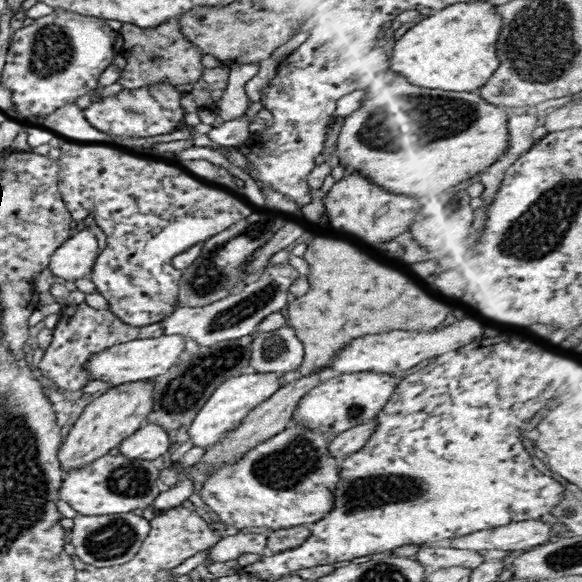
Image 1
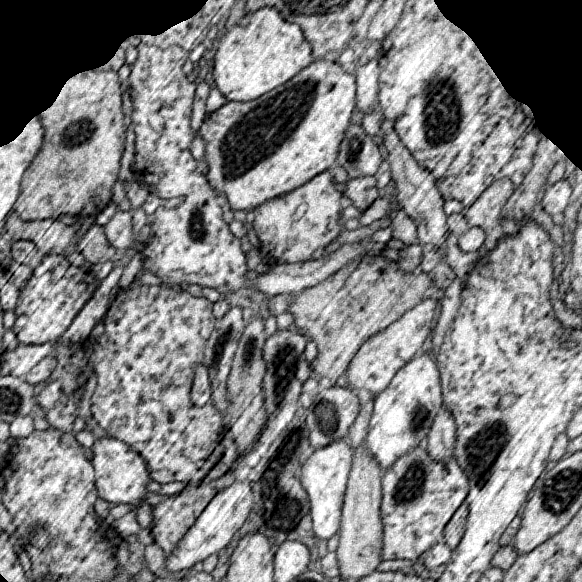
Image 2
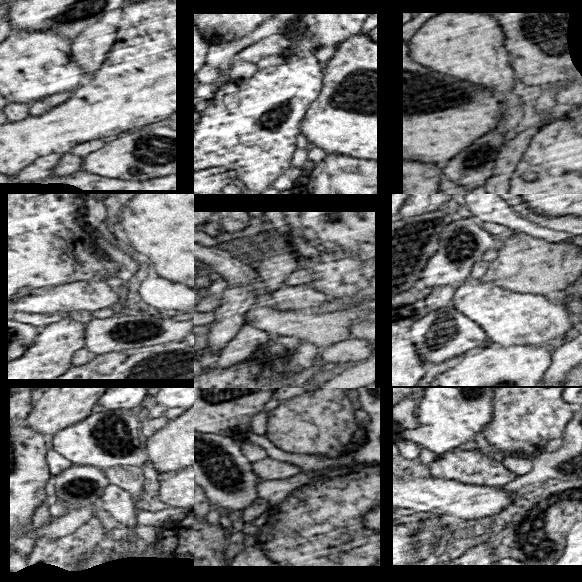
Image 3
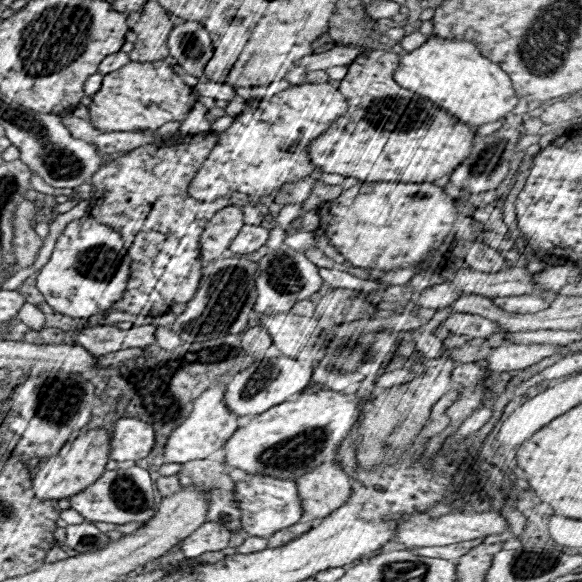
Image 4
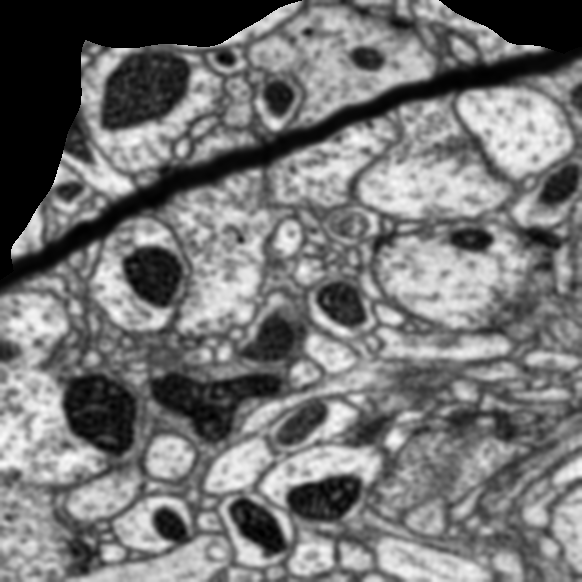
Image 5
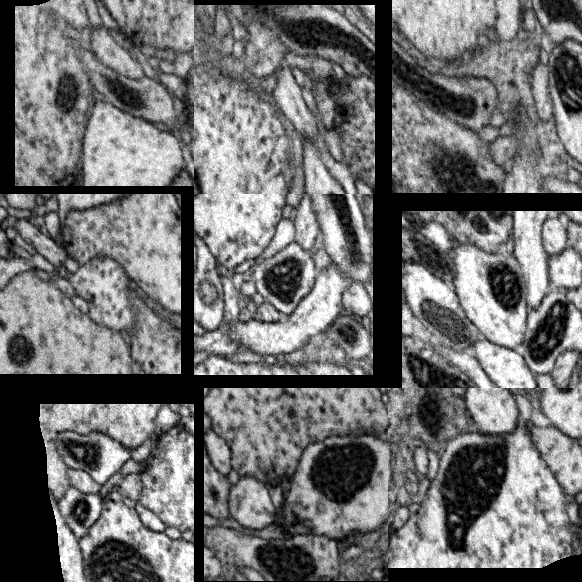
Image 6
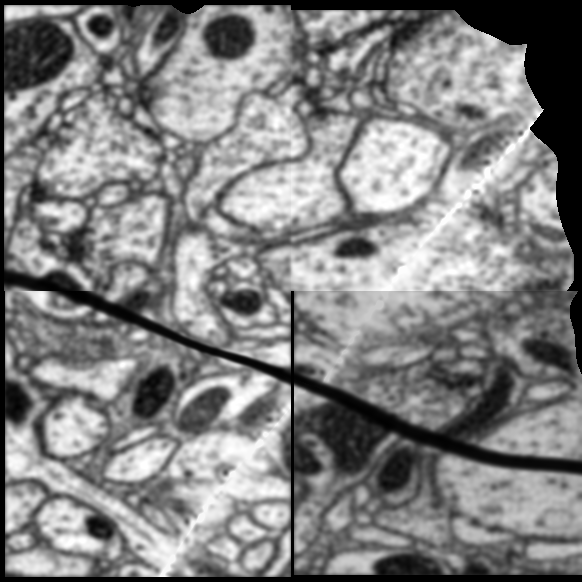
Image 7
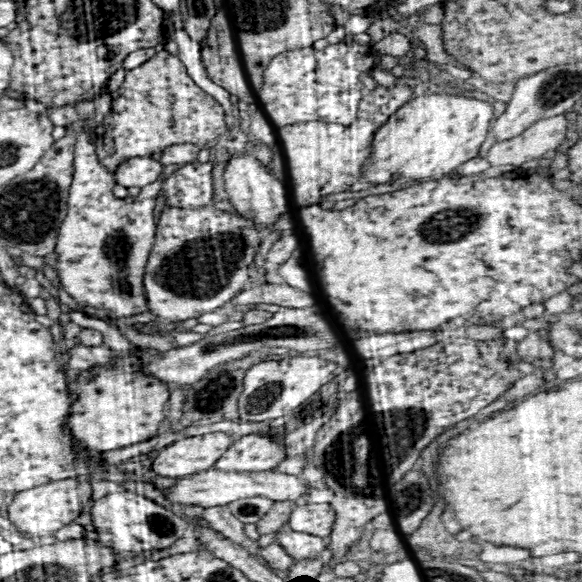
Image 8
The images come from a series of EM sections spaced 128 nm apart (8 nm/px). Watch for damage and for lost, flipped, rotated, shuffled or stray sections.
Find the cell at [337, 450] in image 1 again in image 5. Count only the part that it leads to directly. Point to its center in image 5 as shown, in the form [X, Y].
[351, 556]

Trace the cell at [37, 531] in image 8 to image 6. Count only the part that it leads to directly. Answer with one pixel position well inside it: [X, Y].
[570, 462]

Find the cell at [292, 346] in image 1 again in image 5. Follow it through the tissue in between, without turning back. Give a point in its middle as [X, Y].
[317, 422]

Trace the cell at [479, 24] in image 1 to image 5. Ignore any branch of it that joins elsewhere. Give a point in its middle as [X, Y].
[520, 131]

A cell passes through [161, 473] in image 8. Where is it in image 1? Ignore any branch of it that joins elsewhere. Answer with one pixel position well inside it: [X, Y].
[232, 402]

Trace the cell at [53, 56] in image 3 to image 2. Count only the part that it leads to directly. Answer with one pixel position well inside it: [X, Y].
[419, 497]

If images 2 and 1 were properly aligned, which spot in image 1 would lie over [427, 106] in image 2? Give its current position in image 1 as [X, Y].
[537, 211]

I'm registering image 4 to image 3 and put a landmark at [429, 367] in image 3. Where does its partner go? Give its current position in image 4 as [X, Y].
[251, 408]

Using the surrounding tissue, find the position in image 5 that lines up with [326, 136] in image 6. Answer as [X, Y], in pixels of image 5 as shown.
[488, 391]

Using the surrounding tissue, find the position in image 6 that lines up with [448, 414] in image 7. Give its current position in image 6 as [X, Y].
[358, 74]

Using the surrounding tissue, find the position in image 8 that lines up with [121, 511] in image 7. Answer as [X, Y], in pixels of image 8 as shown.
[173, 503]

